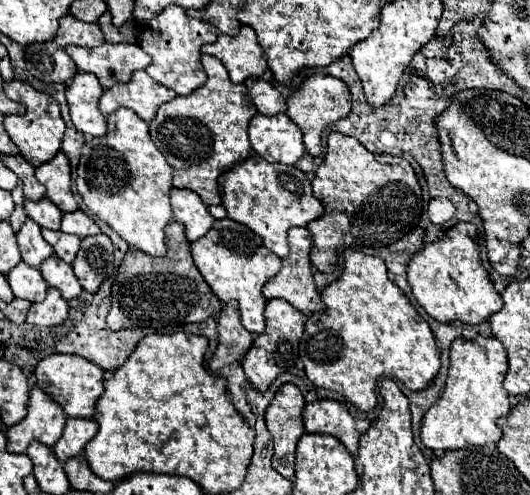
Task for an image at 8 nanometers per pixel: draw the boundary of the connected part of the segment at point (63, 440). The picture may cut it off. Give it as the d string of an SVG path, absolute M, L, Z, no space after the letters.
M67 418L63 436L53 446L55 456L65 462L83 452L85 444L95 436L97 422L93 418Z

